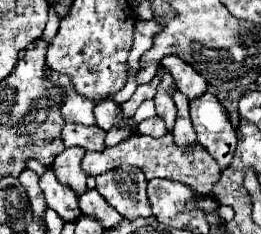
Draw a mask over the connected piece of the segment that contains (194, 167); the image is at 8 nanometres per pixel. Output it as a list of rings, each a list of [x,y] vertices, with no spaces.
[[[168,132],[162,138],[150,138],[144,134],[132,134],[126,140],[122,140],[118,146],[100,150],[100,152],[86,152],[82,158],[82,170],[88,176],[98,176],[104,174],[112,168],[116,168],[118,164],[132,164],[136,168],[140,168],[148,180],[152,178],[168,178],[168,180],[178,180],[186,186],[190,186],[196,194],[212,194],[212,186],[218,182],[220,178],[220,166],[216,160],[210,158],[210,154],[202,148],[202,146],[194,146],[192,150],[180,150],[174,140],[172,134]]]

